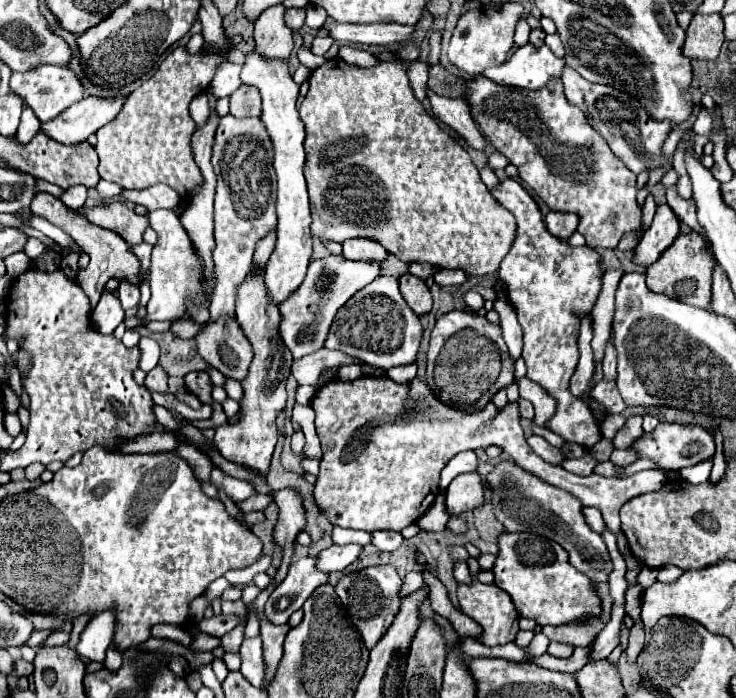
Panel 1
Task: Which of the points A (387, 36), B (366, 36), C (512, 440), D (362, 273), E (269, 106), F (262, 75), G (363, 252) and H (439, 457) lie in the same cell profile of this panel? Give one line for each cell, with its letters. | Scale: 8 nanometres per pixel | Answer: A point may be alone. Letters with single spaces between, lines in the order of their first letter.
A B
C H
D
E F
G

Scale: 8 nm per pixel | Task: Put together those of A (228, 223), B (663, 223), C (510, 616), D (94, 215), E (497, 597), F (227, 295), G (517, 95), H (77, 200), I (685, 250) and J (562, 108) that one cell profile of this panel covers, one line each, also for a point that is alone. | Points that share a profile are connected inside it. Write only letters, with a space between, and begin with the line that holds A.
A F
B
C E
D
G J
H
I

